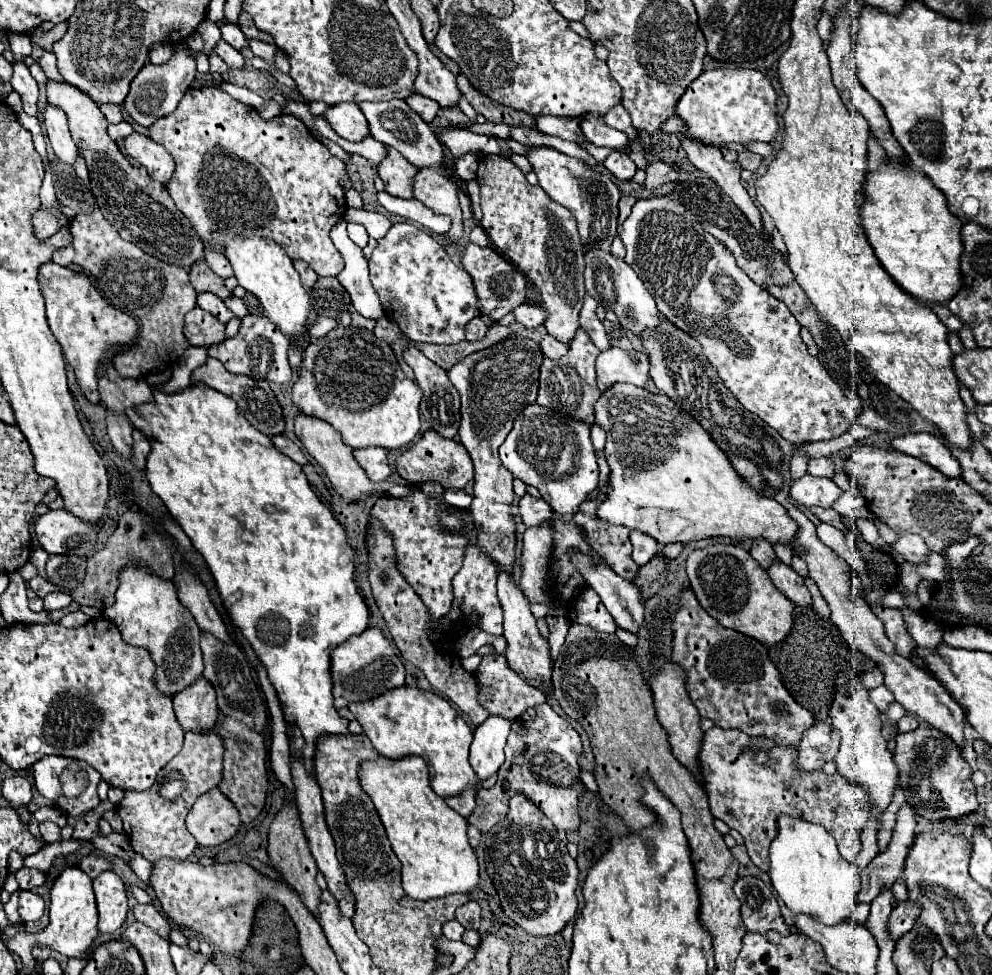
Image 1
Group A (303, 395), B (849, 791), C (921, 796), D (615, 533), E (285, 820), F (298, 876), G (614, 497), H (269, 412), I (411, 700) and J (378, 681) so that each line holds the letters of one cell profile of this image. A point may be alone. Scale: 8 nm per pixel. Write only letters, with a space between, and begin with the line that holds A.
A
B
C
D
E F
G
H
I
J

